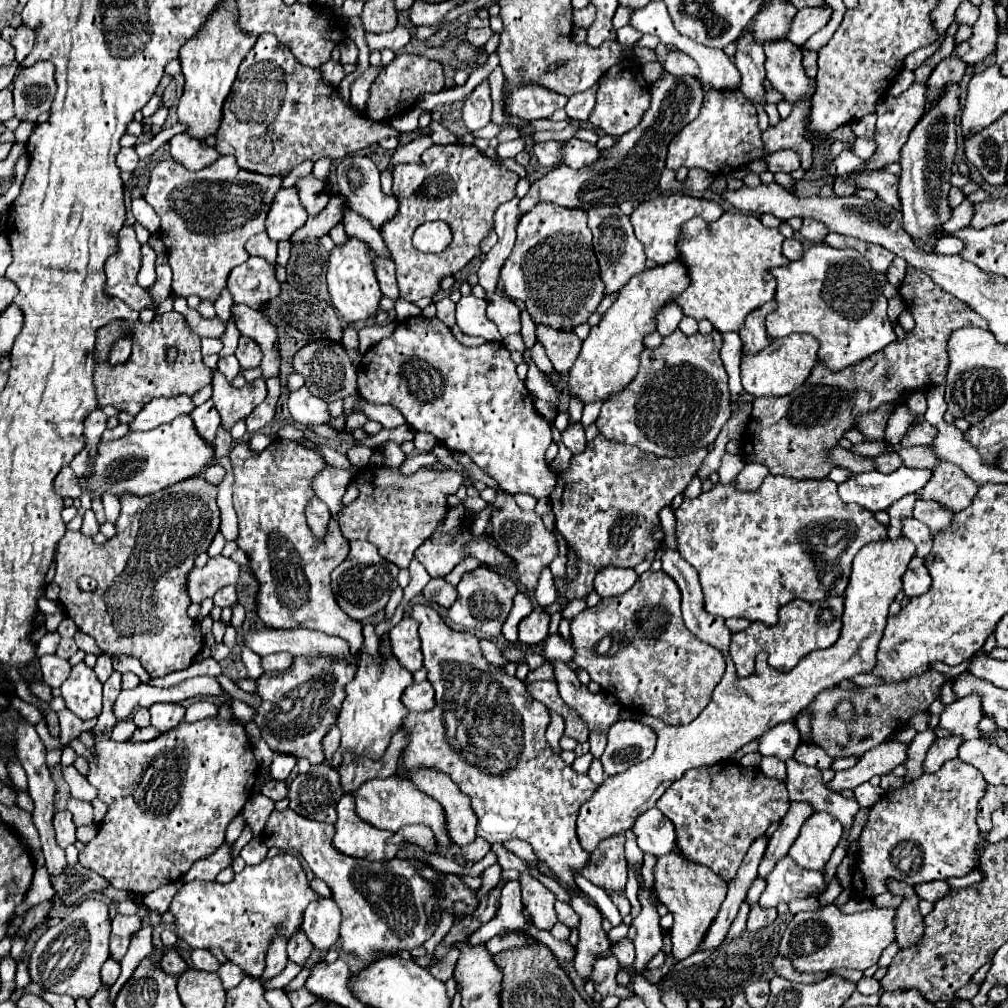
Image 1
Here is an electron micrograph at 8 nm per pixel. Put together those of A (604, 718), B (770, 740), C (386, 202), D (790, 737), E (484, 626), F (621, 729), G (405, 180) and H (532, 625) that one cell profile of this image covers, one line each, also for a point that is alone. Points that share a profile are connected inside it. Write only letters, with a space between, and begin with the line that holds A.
A
B D
C
E
F
G
H

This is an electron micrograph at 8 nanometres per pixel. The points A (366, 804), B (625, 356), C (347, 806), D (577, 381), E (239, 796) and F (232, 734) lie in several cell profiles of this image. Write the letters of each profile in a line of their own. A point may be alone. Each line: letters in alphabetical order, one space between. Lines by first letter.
A
B D
C
E F

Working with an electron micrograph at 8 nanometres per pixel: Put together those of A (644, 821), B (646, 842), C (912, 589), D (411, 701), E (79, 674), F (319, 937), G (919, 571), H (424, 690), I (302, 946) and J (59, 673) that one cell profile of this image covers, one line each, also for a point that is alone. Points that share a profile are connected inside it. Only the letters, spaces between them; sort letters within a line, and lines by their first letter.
A B
C G
D H
E
F
I
J

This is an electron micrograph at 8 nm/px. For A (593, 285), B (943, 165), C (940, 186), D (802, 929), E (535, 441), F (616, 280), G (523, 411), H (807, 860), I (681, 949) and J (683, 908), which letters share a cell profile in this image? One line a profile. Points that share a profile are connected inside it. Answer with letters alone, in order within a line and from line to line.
A
B C
D
E G
F
H
I J

